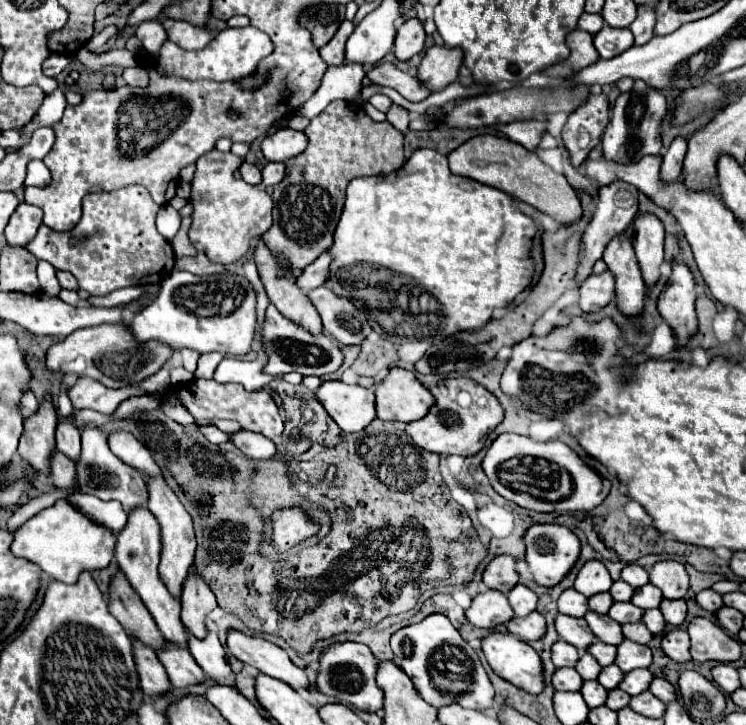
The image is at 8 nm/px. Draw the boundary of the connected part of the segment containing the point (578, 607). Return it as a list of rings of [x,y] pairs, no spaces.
[[[568,588],[558,598],[558,610],[560,614],[566,614],[572,618],[584,618],[584,614],[588,612],[588,598],[576,592],[574,588]]]

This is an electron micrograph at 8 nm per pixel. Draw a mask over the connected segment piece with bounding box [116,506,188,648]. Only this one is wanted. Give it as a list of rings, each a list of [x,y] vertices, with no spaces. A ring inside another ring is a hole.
[[[136,506],[130,510],[130,524],[126,524],[126,532],[122,532],[122,536],[118,536],[116,560],[122,568],[122,572],[126,574],[126,578],[130,580],[130,586],[138,592],[144,606],[150,610],[154,622],[158,624],[160,632],[164,634],[164,638],[178,648],[186,648],[188,632],[180,622],[180,602],[174,600],[174,596],[170,596],[170,592],[166,592],[166,586],[162,584],[162,580],[158,576],[160,526],[158,526],[156,516],[146,506]]]

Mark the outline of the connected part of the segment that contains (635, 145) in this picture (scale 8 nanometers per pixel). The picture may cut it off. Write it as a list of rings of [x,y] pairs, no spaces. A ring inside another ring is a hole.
[[[634,80],[628,94],[616,98],[612,118],[602,134],[602,150],[608,160],[618,160],[622,164],[634,164],[644,156],[658,154],[662,148],[662,120],[668,114],[666,98],[660,90],[650,88],[642,80]]]

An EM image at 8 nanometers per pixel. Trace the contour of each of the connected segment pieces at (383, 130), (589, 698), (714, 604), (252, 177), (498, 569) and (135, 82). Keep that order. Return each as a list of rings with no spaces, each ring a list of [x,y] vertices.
[[[334,100],[328,104],[324,112],[320,112],[316,118],[310,120],[310,126],[304,130],[304,134],[310,138],[308,148],[290,158],[286,162],[286,176],[284,180],[274,188],[274,210],[272,218],[274,224],[270,230],[262,236],[268,244],[268,248],[276,254],[284,254],[292,268],[306,268],[312,264],[320,254],[324,254],[332,242],[334,242],[334,230],[338,226],[342,208],[344,208],[344,190],[352,178],[358,176],[386,176],[396,170],[400,170],[406,162],[404,158],[404,136],[390,124],[390,122],[374,122],[362,108],[362,104],[346,102],[346,100]]]
[[[594,680],[594,682],[584,682],[580,694],[584,696],[584,700],[586,700],[586,704],[588,704],[590,708],[604,706],[604,704],[606,704],[606,696],[608,696],[606,688],[602,688],[596,680]]]
[[[712,588],[702,590],[702,592],[696,596],[696,602],[698,602],[704,610],[710,610],[710,612],[716,612],[716,610],[720,610],[720,608],[724,606],[722,596],[716,594]]]
[[[244,162],[244,164],[240,166],[240,174],[242,174],[242,180],[248,182],[248,184],[252,184],[252,186],[262,184],[262,174],[260,174],[260,170],[258,170],[254,164]]]
[[[496,556],[488,564],[482,580],[484,580],[484,584],[490,590],[498,590],[502,594],[508,594],[510,588],[514,588],[518,584],[518,572],[516,572],[514,558],[510,558],[510,556]]]
[[[142,66],[124,68],[124,80],[126,80],[128,86],[136,86],[136,88],[146,88],[150,84],[148,72]]]

